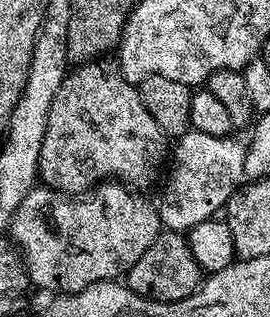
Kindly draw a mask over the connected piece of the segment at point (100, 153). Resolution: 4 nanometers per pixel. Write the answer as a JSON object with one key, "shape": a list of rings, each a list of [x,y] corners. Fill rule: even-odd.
{"shape":[[[106,58],[87,60],[67,71],[56,102],[52,102],[52,110],[48,110],[48,126],[40,146],[38,174],[45,187],[73,194],[113,178],[131,189],[146,190],[158,175],[163,175],[162,163],[165,165],[168,160],[168,137],[156,126],[156,118],[148,114],[141,91],[122,77],[117,63],[108,61]]]}

